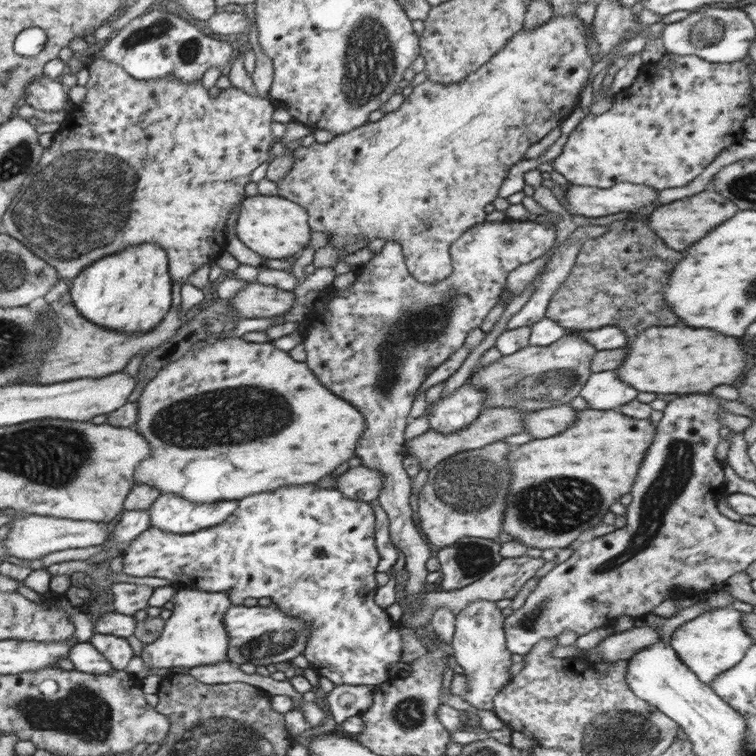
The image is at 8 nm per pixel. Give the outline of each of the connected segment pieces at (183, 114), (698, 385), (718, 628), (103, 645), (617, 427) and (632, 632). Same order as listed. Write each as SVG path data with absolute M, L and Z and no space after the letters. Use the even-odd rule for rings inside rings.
M97 59L89 63L90 79L85 85L88 93L85 100L68 112L67 120L53 136L52 144L44 149L40 160L39 169L26 180L19 195L14 199L13 205L4 216L4 226L9 235L18 238L25 243L45 261L53 265L59 272L60 278L73 280L78 274L92 262L98 261L103 256L109 256L113 252L121 252L127 246L133 244L143 244L143 242L157 242L169 250L169 260L171 260L171 274L175 281L187 282L187 278L201 266L211 264L213 258L217 258L226 244L226 236L223 236L225 220L233 212L233 208L242 202L245 197L243 188L249 182L249 174L255 170L262 162L269 158L269 148L271 148L271 134L269 134L269 122L273 114L274 106L260 96L249 96L243 90L237 90L232 85L230 88L221 90L215 98L209 94L209 90L201 82L185 84L175 77L165 77L165 80L137 80L125 71L123 66L109 62L109 59ZM139 210L145 212L145 218L129 218L129 212Z
M657 326L645 330L645 334L639 334L633 342L625 342L629 346L625 360L613 371L626 384L639 392L653 392L659 394L691 394L709 393L719 384L733 384L741 376L741 364L743 370L747 366L747 358L743 350L743 362L741 362L741 344L737 338L717 334L713 330L693 330L693 328L677 328L677 326Z
M731 606L715 608L678 626L671 635L668 643L679 655L680 661L688 666L689 671L692 671L701 683L709 685L713 679L717 678L717 675L737 665L743 660L750 646L754 644L739 624L741 614L739 610L734 610Z
M94 632L89 641L112 662L114 670L125 671L131 658L136 656L128 639L117 635Z
M587 408L576 411L574 422L565 432L515 445L505 456L506 461L513 462L513 474L517 474L517 482L513 482L513 494L509 494L513 502L506 500L509 510L504 510L502 530L526 548L536 547L541 551L550 549L550 552L552 549L554 553L569 547L569 542L573 542L583 530L591 529L591 524L599 524L609 506L629 492L656 433L657 428L649 418L631 418L614 409Z
M654 626L631 627L622 632L613 632L595 646L603 662L628 660L642 648L659 641L659 633Z

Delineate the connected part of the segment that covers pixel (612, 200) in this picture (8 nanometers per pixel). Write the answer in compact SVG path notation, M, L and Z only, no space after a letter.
M620 182L609 189L568 184L564 188L565 209L571 216L597 218L617 212L635 213L657 199L657 192L645 185Z

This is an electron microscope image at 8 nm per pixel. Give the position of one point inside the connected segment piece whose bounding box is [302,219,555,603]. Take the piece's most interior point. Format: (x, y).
(377, 341)

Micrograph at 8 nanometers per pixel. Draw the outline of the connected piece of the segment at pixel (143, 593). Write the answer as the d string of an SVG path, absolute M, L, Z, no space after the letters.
M108 584L112 605L117 613L133 616L139 610L145 610L149 606L149 600L154 588L151 586L139 586L139 584Z

